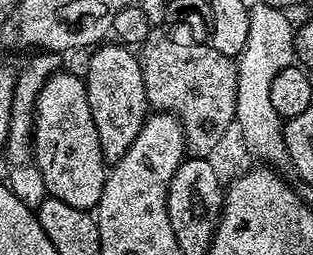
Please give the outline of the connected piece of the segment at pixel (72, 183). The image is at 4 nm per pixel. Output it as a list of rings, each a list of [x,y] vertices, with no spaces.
[[[64,73],[49,76],[36,97],[32,127],[34,167],[51,197],[70,204],[70,208],[92,212],[102,196],[106,163],[102,144],[98,144],[98,128],[94,128],[85,79],[81,75],[79,78],[76,74]]]

